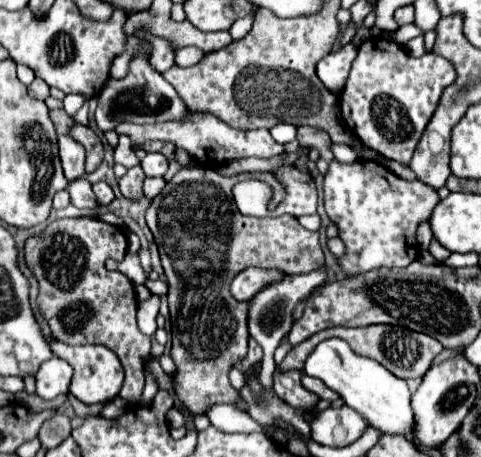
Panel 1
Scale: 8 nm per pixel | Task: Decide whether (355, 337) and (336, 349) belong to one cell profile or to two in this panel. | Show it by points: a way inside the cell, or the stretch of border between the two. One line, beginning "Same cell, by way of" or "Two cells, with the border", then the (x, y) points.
Two cells, with the border (304, 373), (304, 365), (307, 358), (321, 342), (329, 338), (340, 338), (349, 344), (355, 354), (376, 360), (387, 368), (389, 372), (406, 380)

